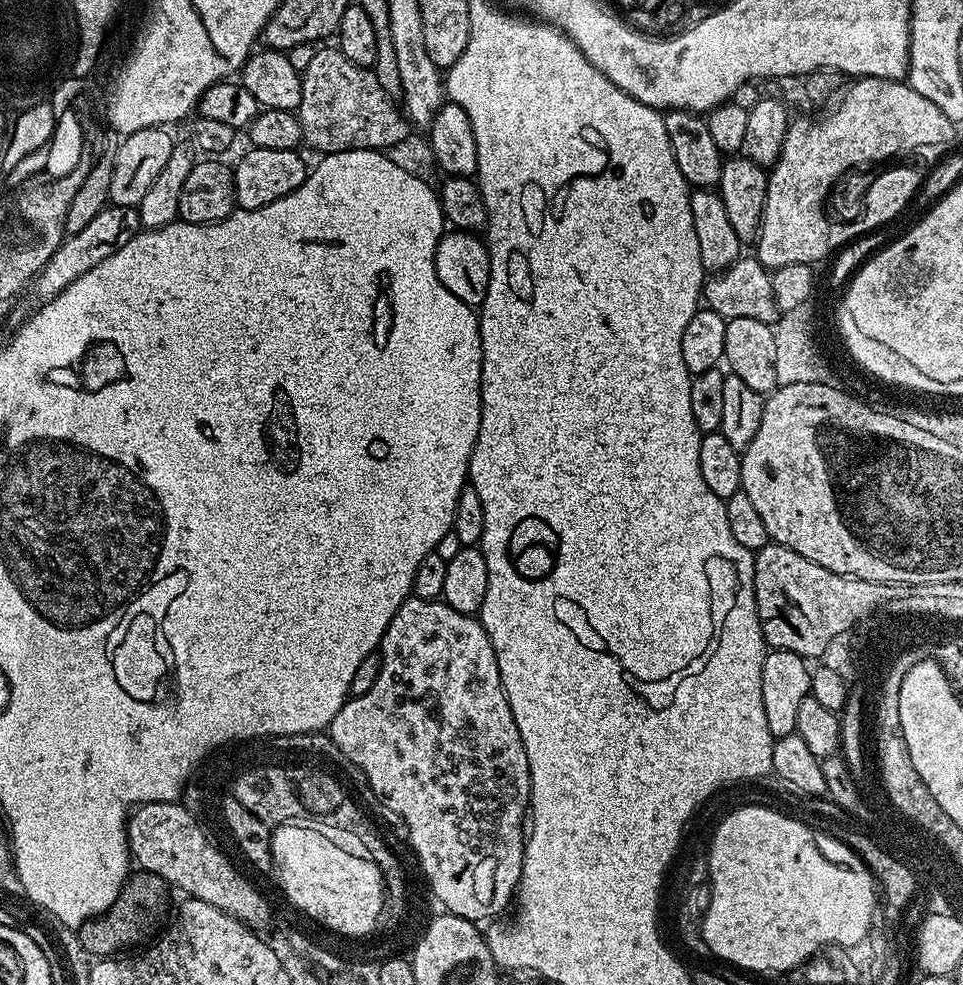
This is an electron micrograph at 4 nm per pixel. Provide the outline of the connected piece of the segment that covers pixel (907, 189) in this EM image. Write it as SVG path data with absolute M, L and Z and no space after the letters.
M920 146L912 154L914 164L906 166L896 166L882 173L879 172L873 177L870 188L866 194L866 202L864 203L864 212L857 220L837 222L829 217L824 222L825 229L825 251L827 255L831 255L840 247L852 242L863 235L877 231L885 227L886 223L892 221L910 202L917 197L921 185L924 183L928 173L939 161L940 150L934 146Z

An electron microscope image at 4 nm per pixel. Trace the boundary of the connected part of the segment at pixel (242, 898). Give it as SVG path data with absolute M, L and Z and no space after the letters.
M154 802L132 809L128 818L128 851L145 872L158 874L173 889L181 888L185 897L210 902L253 930L268 924L272 912L264 896L212 845L201 821L180 802Z

